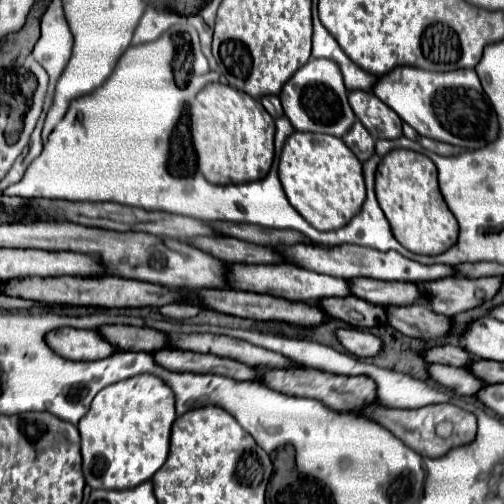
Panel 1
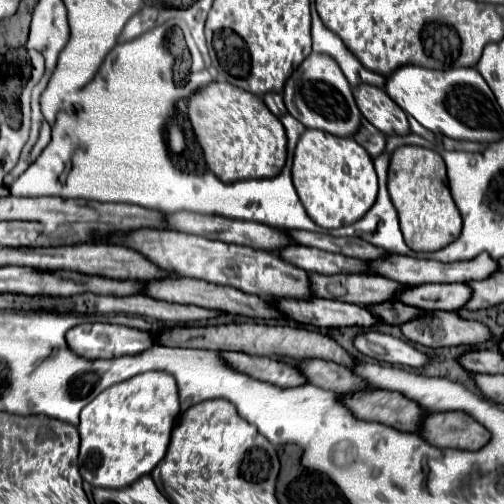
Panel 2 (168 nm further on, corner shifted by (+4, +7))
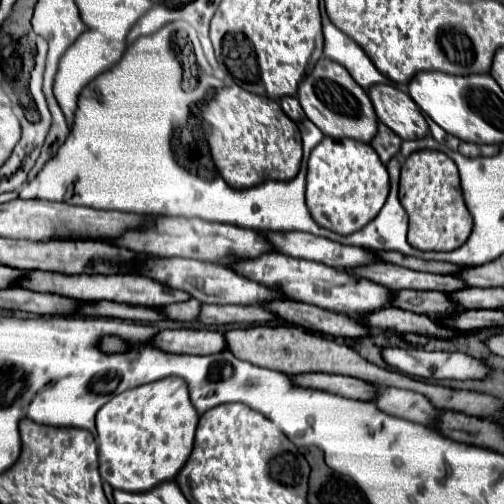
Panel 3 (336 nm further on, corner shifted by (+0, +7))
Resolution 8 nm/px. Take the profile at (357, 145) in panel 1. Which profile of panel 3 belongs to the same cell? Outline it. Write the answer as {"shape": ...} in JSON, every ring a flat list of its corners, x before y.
{"shape":[[384,123,378,125,376,137,370,141,372,149,378,153,378,157,380,157,382,163,388,163,398,153,400,143,402,143,402,139,396,133,392,133]]}

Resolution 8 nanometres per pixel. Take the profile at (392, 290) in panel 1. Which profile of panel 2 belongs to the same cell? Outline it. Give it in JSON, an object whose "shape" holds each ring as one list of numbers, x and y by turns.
{"shape":[[450,283,450,285,418,285,406,289,406,297,402,303,414,305,426,311,460,311,472,297,472,289,466,283]]}

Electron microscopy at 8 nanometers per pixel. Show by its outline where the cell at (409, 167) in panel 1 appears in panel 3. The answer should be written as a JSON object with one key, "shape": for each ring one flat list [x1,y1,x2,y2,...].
{"shape":[[422,149,406,157,400,173,400,203,410,217,408,243,420,251,452,251,464,245,472,231,472,217,462,199,458,169,446,153]]}

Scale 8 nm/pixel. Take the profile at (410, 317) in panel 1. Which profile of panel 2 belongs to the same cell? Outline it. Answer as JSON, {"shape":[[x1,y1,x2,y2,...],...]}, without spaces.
{"shape":[[430,311,416,321,400,325,404,337,424,347,450,347,450,345,480,345,492,339,492,331,478,323,460,319,458,313]]}

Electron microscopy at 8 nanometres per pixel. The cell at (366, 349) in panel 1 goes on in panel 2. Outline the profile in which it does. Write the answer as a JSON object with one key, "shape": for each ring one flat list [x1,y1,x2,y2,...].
{"shape":[[364,331,354,341,356,349,380,363,390,365,402,365,402,367,414,367,420,369,430,363,430,357,422,351,414,349,410,343,396,339,392,335,384,335,378,331]]}

